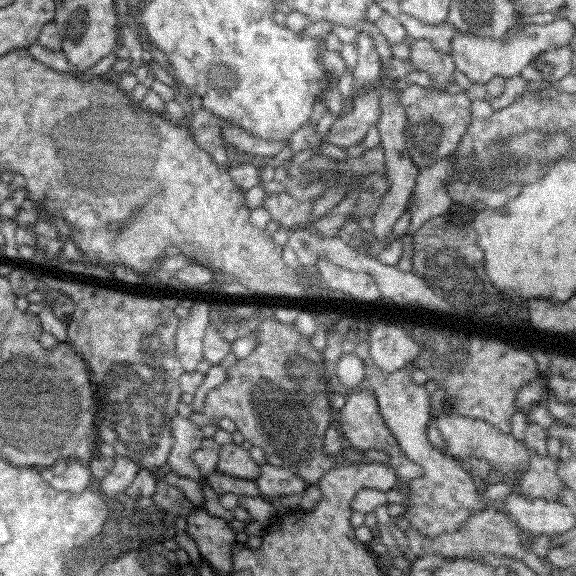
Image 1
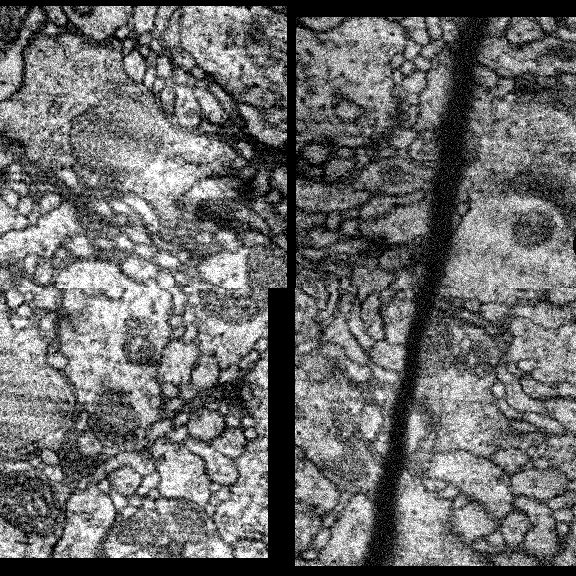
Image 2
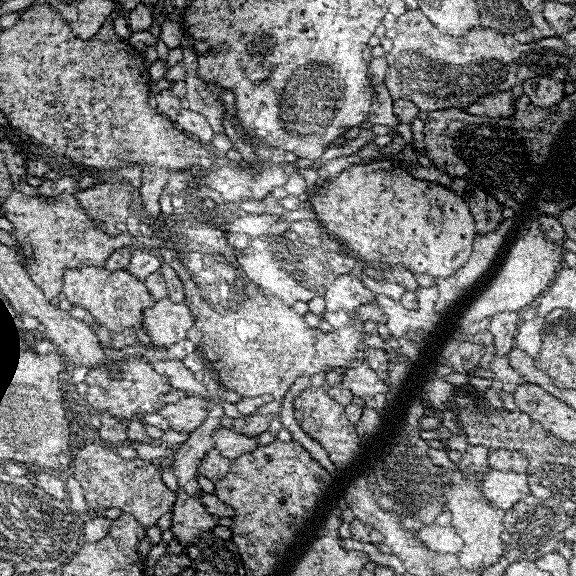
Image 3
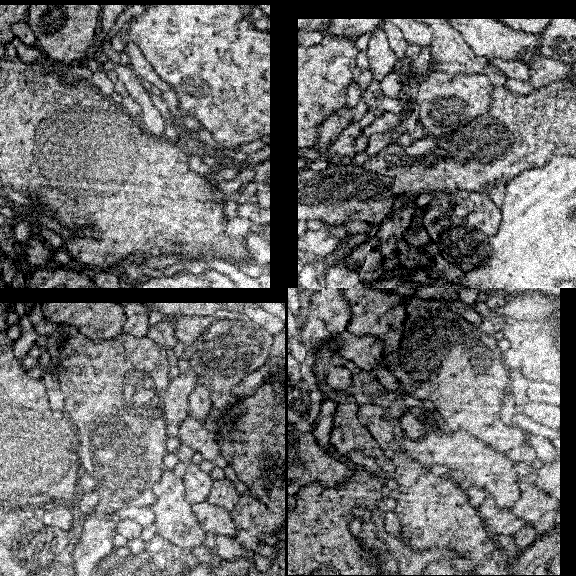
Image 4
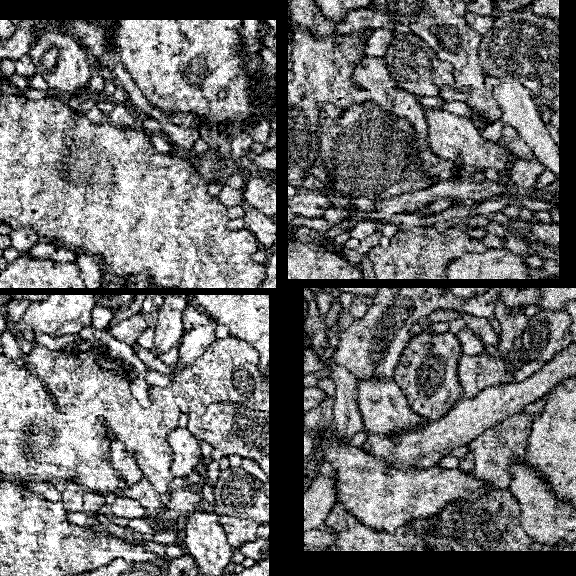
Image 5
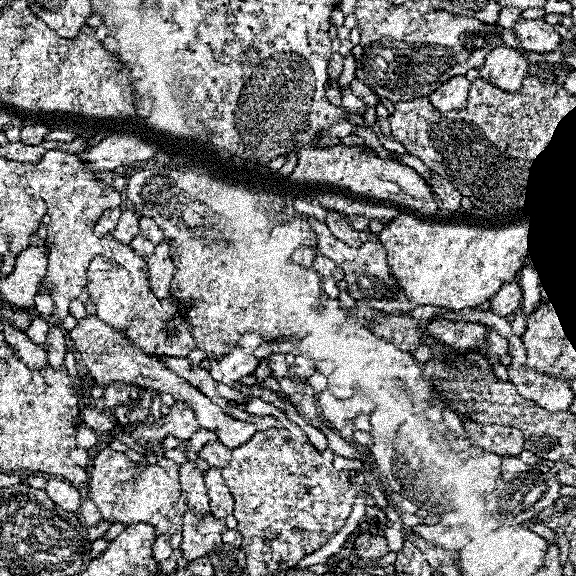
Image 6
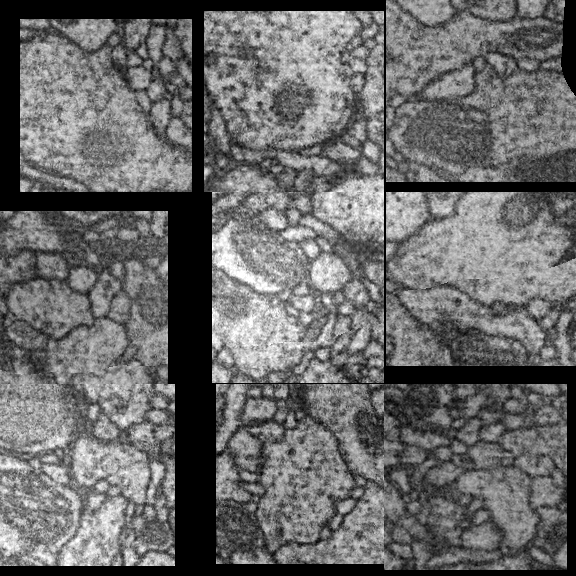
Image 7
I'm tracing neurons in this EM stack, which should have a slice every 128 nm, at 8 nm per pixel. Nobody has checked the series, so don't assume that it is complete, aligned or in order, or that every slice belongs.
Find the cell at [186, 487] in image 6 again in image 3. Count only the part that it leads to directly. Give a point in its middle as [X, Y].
[189, 455]

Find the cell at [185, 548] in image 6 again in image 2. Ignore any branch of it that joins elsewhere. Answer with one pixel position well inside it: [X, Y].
[181, 475]

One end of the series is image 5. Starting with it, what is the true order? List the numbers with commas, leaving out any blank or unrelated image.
5, 1, 4, 2, 7, 3, 6

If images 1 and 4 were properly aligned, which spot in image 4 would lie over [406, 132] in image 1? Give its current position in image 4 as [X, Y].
[423, 116]

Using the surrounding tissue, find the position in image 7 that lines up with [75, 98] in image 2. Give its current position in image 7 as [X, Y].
[65, 111]

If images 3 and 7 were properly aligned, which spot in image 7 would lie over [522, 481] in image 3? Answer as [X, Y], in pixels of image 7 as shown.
[548, 483]

